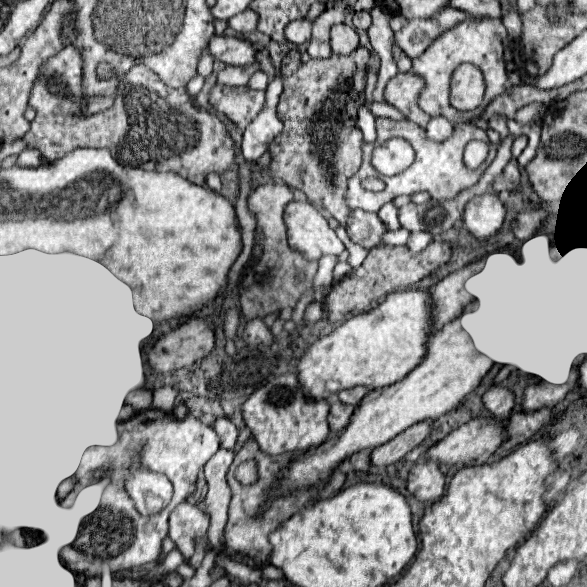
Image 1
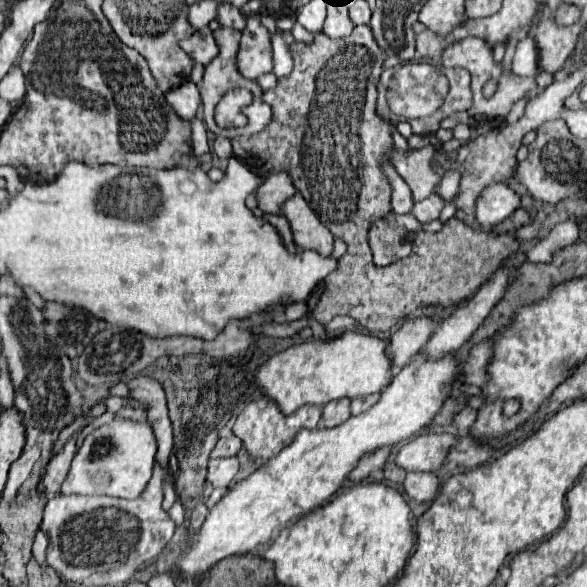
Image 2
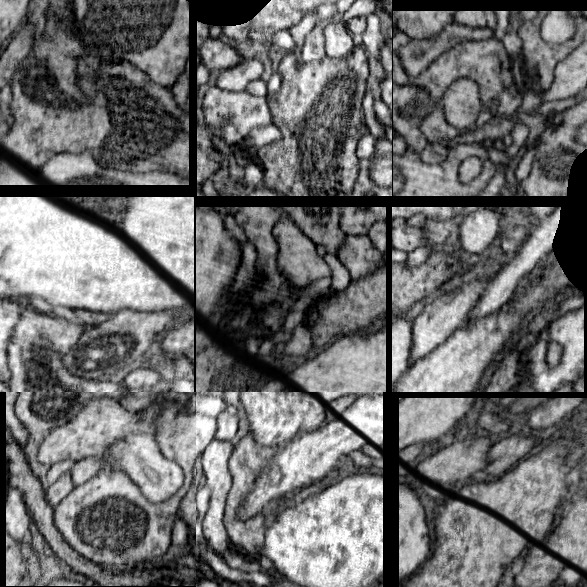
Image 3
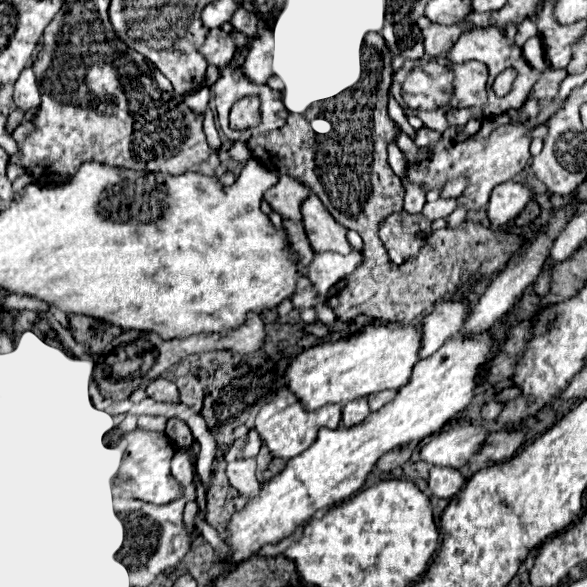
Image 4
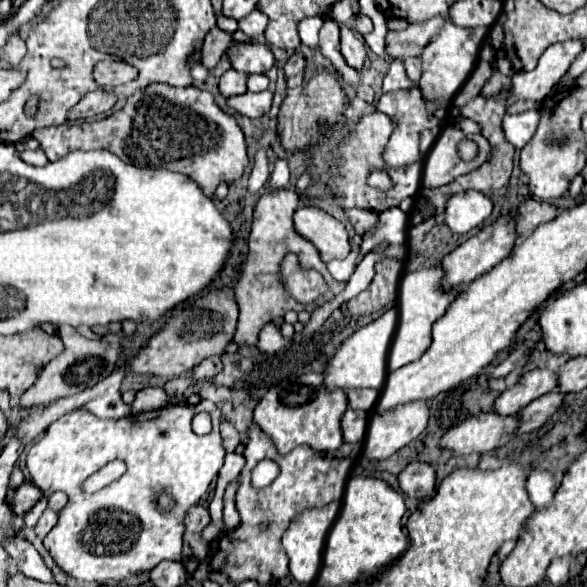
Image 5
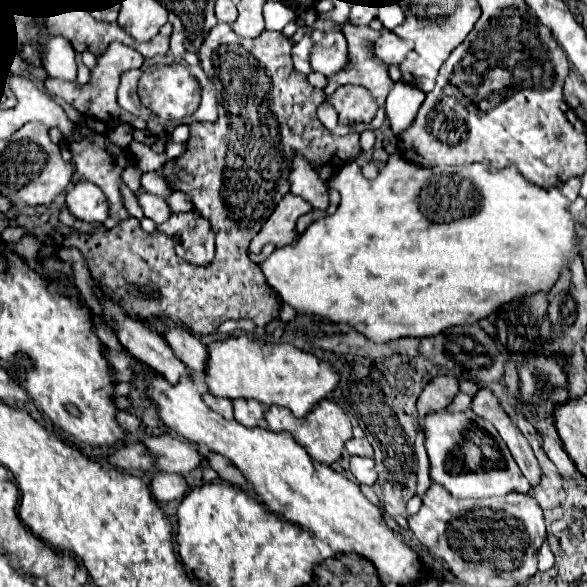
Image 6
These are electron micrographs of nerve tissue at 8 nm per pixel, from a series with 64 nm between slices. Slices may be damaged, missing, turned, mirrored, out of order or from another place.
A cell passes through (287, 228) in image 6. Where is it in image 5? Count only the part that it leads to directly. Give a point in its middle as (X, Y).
(331, 239)

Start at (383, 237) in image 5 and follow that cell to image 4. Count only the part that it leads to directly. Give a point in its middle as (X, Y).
(415, 199)

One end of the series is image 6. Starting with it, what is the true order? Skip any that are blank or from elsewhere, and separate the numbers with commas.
6, 2, 4, 3, 1, 5

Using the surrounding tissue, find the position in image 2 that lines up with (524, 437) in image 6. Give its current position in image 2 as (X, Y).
(62, 437)

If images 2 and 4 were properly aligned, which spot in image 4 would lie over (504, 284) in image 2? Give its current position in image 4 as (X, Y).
(521, 278)

